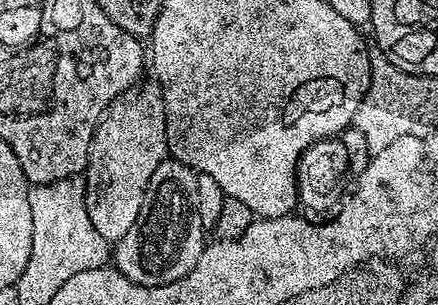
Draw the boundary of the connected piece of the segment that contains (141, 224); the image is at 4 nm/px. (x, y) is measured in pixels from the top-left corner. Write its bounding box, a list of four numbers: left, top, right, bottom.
[114,156,206,286]

